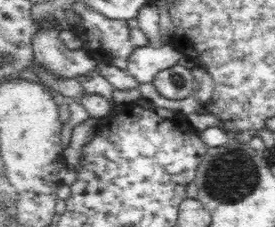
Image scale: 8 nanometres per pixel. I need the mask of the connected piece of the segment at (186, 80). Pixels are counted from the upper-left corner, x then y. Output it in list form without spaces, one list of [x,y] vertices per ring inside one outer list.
[[[177,64],[160,71],[153,84],[158,93],[166,99],[186,99],[195,91],[193,81],[191,71]]]

